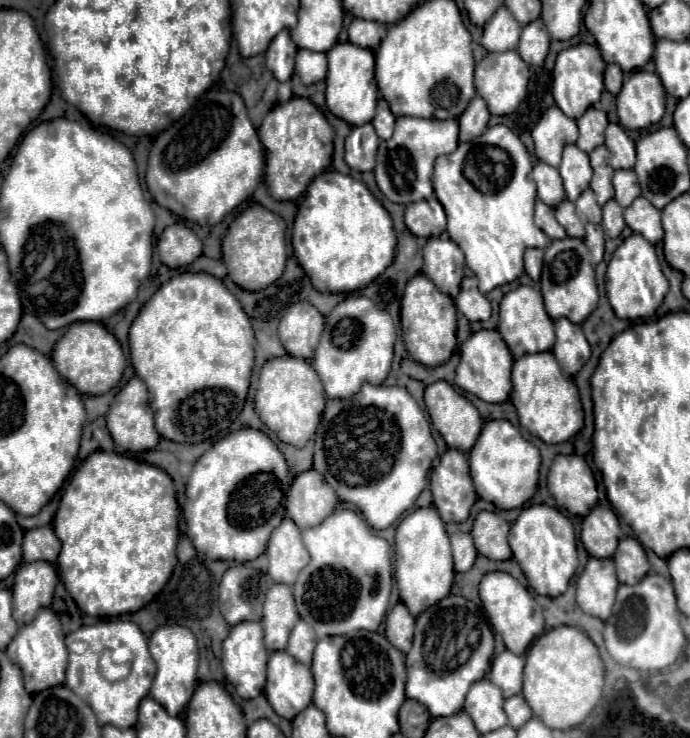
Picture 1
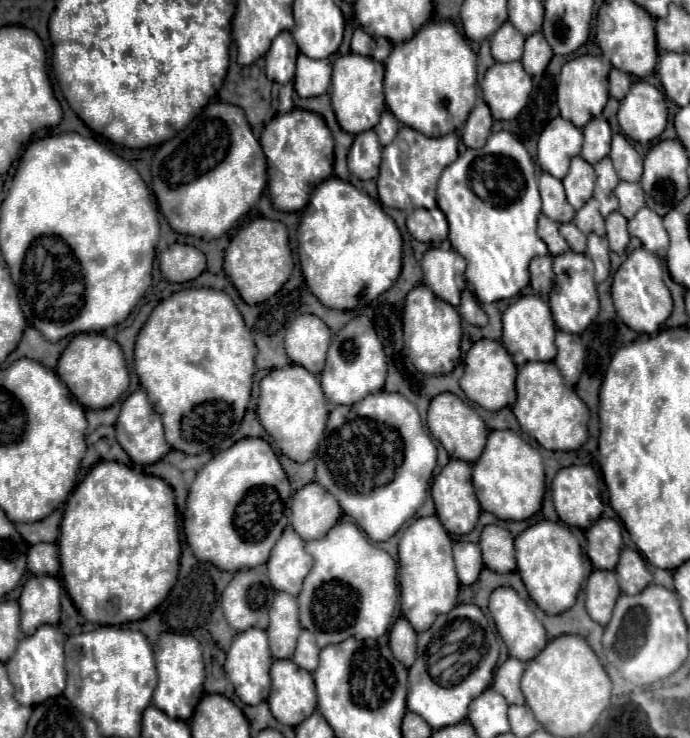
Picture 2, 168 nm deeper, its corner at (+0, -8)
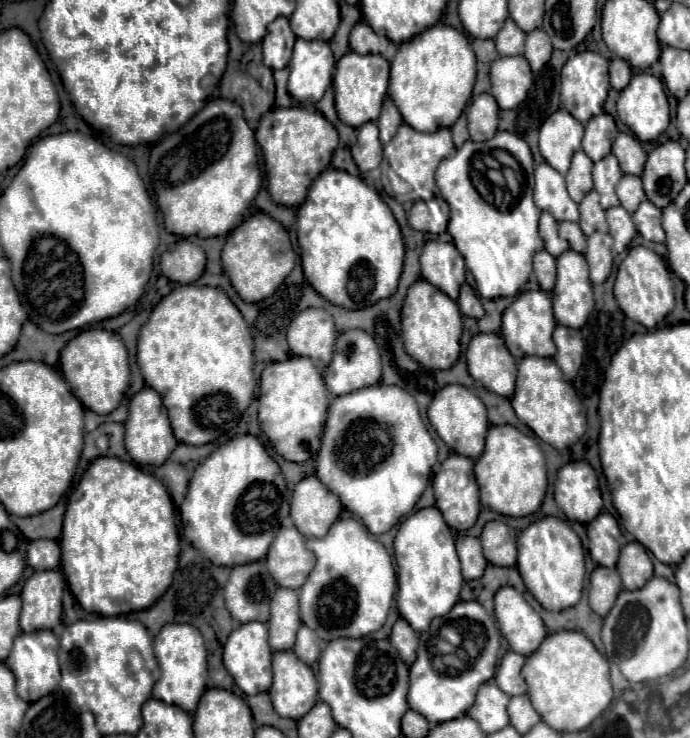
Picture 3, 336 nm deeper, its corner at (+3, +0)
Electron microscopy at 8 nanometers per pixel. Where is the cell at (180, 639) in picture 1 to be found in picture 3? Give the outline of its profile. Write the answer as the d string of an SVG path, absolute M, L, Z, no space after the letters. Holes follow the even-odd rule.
M165 624L153 640L161 678L153 688L153 696L167 704L175 704L185 712L195 712L207 680L207 650L201 632L191 624Z

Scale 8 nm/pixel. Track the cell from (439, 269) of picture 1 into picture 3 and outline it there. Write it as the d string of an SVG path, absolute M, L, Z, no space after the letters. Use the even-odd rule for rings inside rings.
M427 242L421 252L421 276L457 300L459 288L465 282L465 262L455 244Z

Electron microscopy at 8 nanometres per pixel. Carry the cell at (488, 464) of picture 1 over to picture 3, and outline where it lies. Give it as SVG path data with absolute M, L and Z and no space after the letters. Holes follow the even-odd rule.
M515 426L489 428L483 456L475 460L475 478L481 490L481 504L513 518L533 514L541 506L547 492L543 452L533 438L525 436Z

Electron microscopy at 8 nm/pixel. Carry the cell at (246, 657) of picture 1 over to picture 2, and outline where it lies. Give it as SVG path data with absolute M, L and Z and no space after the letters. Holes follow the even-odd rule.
M248 628L246 632L240 632L232 640L232 646L224 662L226 676L230 678L236 694L240 696L242 702L252 704L252 706L264 702L270 694L270 666L272 666L272 654L268 648L268 636L260 628Z

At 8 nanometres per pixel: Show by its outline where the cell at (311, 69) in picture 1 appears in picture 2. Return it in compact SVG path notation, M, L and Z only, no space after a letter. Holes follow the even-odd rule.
M306 54L298 56L294 88L300 98L314 98L326 94L332 78L332 60L310 60Z

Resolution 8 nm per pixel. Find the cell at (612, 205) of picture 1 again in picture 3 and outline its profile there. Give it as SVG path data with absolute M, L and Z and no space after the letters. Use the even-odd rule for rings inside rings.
M613 206L607 210L607 222L609 222L609 234L613 238L613 250L623 252L637 232L629 212L621 206Z

